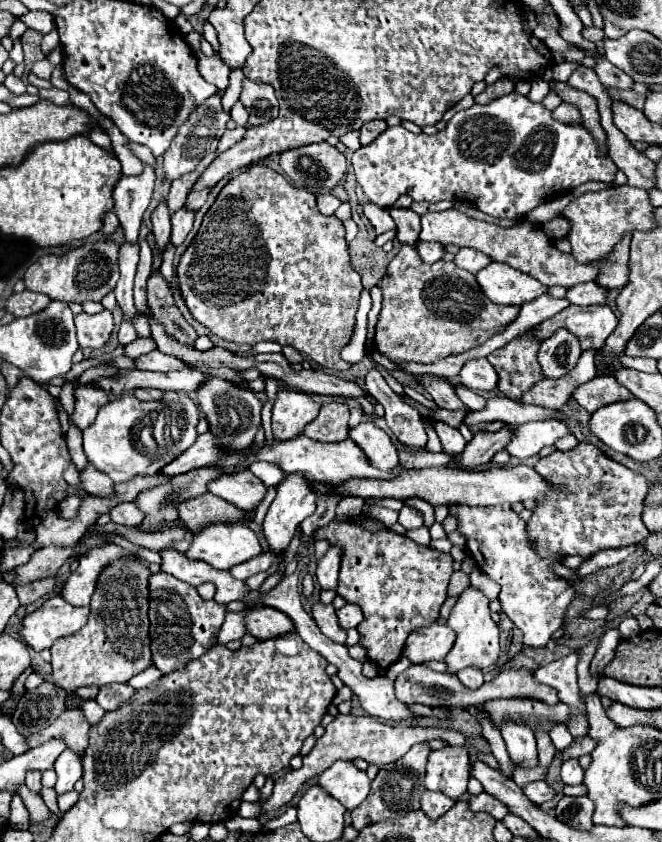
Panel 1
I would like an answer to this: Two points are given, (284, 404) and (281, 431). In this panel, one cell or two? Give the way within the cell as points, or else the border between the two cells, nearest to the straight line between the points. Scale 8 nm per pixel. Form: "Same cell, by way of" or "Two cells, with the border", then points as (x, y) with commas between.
Same cell, by way of (291, 410), (285, 435), (279, 432)

